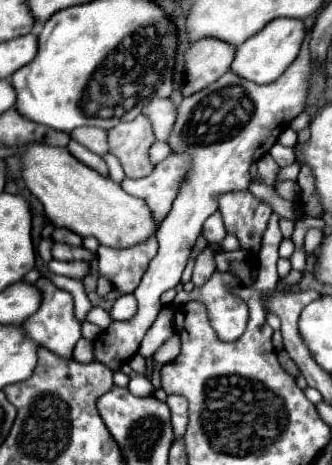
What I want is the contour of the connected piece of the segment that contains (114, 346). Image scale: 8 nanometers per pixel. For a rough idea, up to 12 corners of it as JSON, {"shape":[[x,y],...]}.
{"shape":[[303,40],[271,84],[231,70],[179,104],[169,136],[193,166],[133,292],[99,334],[95,360],[131,360],[223,192],[305,110]]}

